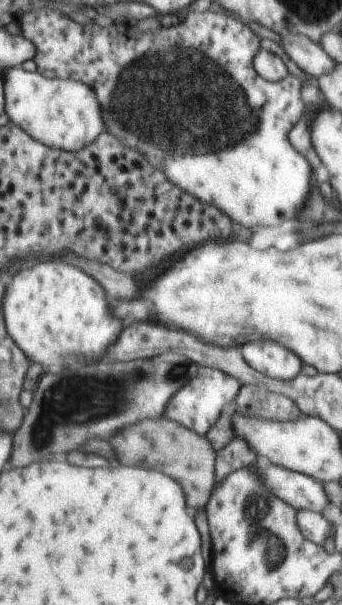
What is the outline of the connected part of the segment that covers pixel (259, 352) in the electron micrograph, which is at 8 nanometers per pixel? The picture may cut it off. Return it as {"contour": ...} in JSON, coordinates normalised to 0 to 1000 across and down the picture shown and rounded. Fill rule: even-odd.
{"contour":[[[734,565],[705,575],[716,598],[795,626],[848,630],[880,615],[880,595],[804,565]]]}

